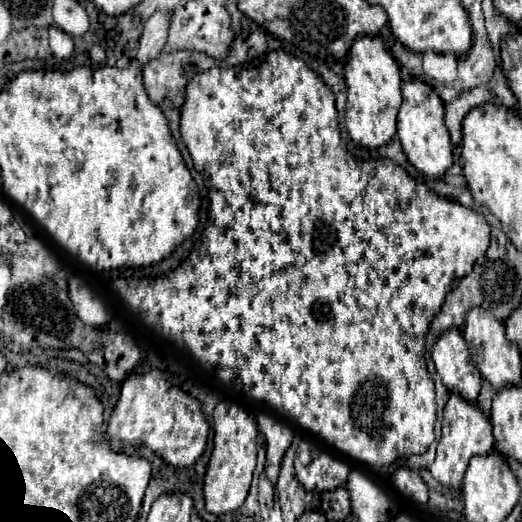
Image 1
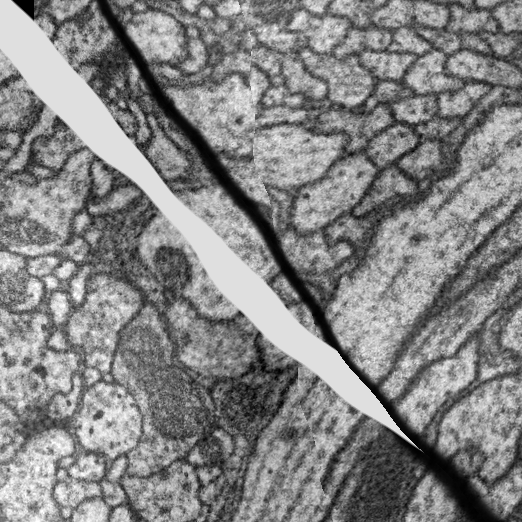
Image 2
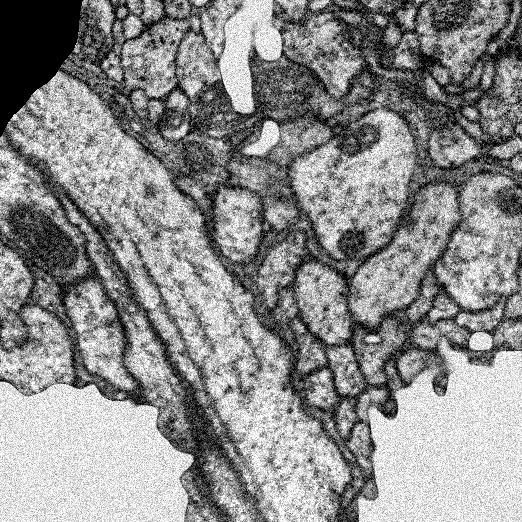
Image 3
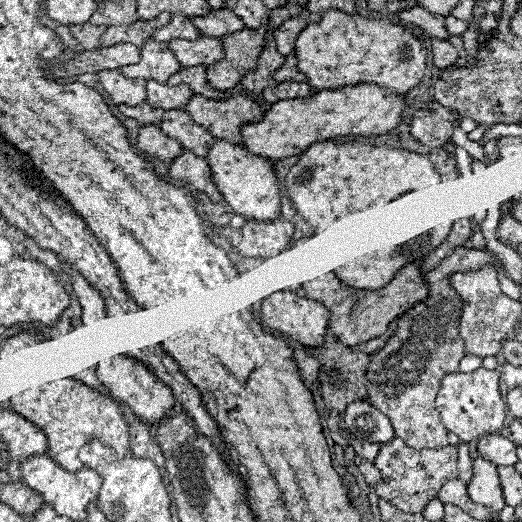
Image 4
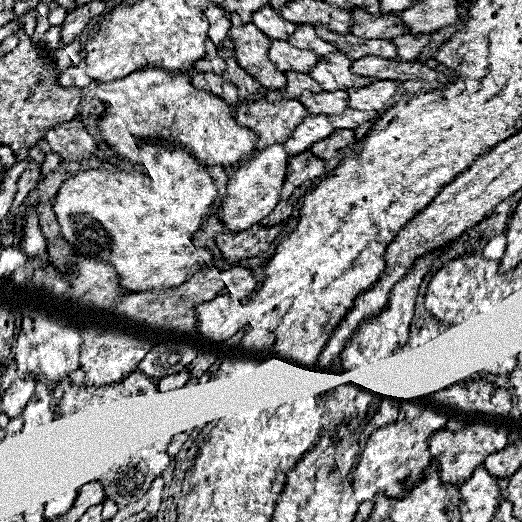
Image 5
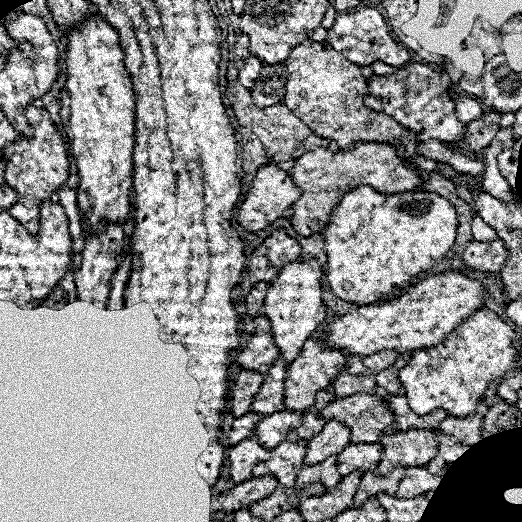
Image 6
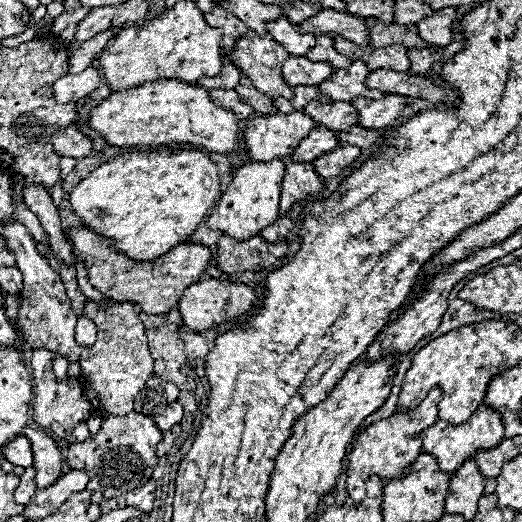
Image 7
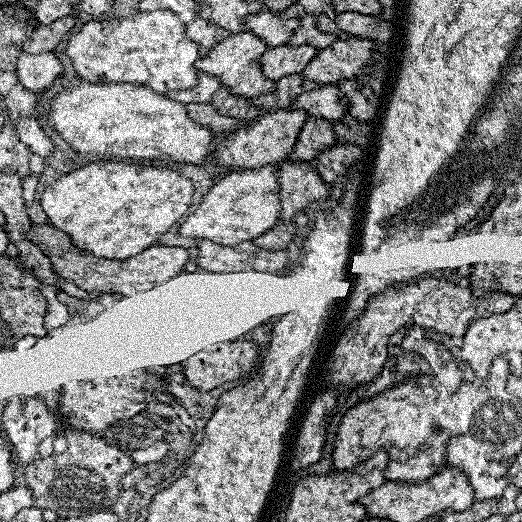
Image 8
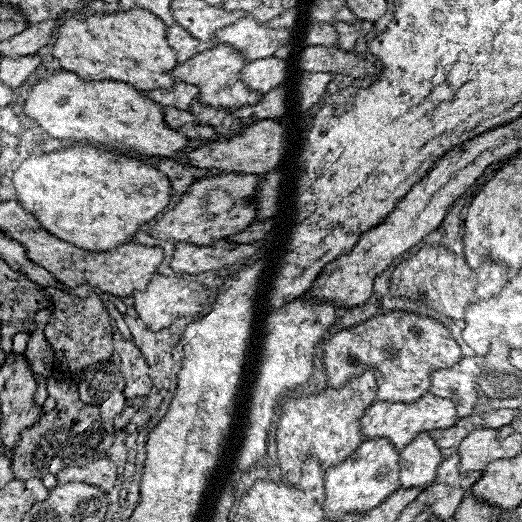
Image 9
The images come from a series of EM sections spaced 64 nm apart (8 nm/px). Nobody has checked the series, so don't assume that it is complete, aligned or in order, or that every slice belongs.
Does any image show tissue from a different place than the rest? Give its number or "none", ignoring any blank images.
1

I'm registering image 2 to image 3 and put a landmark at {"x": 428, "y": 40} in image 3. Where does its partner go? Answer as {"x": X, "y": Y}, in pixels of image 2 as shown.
{"x": 49, "y": 240}

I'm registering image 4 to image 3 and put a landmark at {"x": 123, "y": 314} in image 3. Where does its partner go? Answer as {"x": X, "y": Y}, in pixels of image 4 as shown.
{"x": 162, "y": 379}

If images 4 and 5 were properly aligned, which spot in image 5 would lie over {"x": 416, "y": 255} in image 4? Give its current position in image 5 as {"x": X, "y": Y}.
{"x": 94, "y": 253}

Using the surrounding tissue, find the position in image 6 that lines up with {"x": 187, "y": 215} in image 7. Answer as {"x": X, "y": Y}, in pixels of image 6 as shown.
{"x": 344, "y": 245}

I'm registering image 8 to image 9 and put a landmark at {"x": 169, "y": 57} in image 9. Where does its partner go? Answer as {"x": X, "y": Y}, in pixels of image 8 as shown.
{"x": 189, "y": 52}

